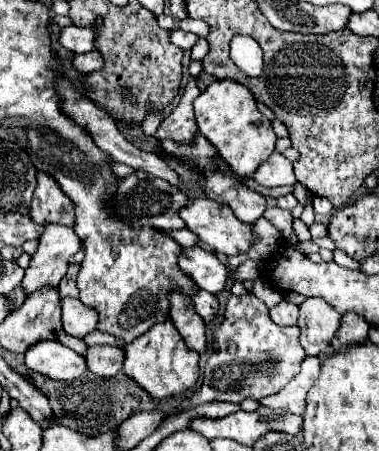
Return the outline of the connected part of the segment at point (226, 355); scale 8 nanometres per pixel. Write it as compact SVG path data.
M251 293L231 295L223 319L213 331L213 355L205 365L205 381L195 395L185 399L177 411L187 411L199 403L231 401L241 403L245 397L263 399L279 393L297 373L305 357L299 343L299 327L279 327L271 321L267 305Z

